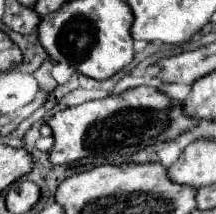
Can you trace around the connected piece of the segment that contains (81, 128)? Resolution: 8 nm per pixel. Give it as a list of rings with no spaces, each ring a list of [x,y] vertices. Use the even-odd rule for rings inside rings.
[[[137,86],[121,94],[111,94],[99,100],[89,100],[73,108],[57,112],[47,124],[53,130],[55,146],[49,152],[53,164],[69,164],[85,156],[107,156],[115,150],[137,146],[159,136],[169,124],[173,100],[155,86]]]

